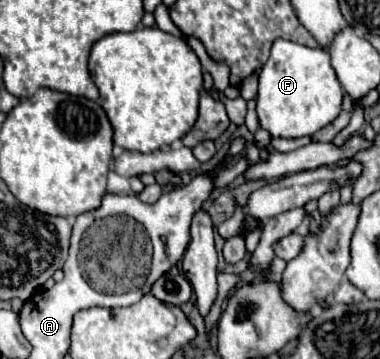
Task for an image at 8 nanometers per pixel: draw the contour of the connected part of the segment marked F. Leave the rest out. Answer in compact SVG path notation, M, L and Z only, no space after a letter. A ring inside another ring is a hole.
M286 39L274 41L270 59L260 71L256 97L256 113L262 129L266 129L272 137L282 139L312 137L340 115L342 99L344 91L330 67L330 55L324 49L310 49Z

